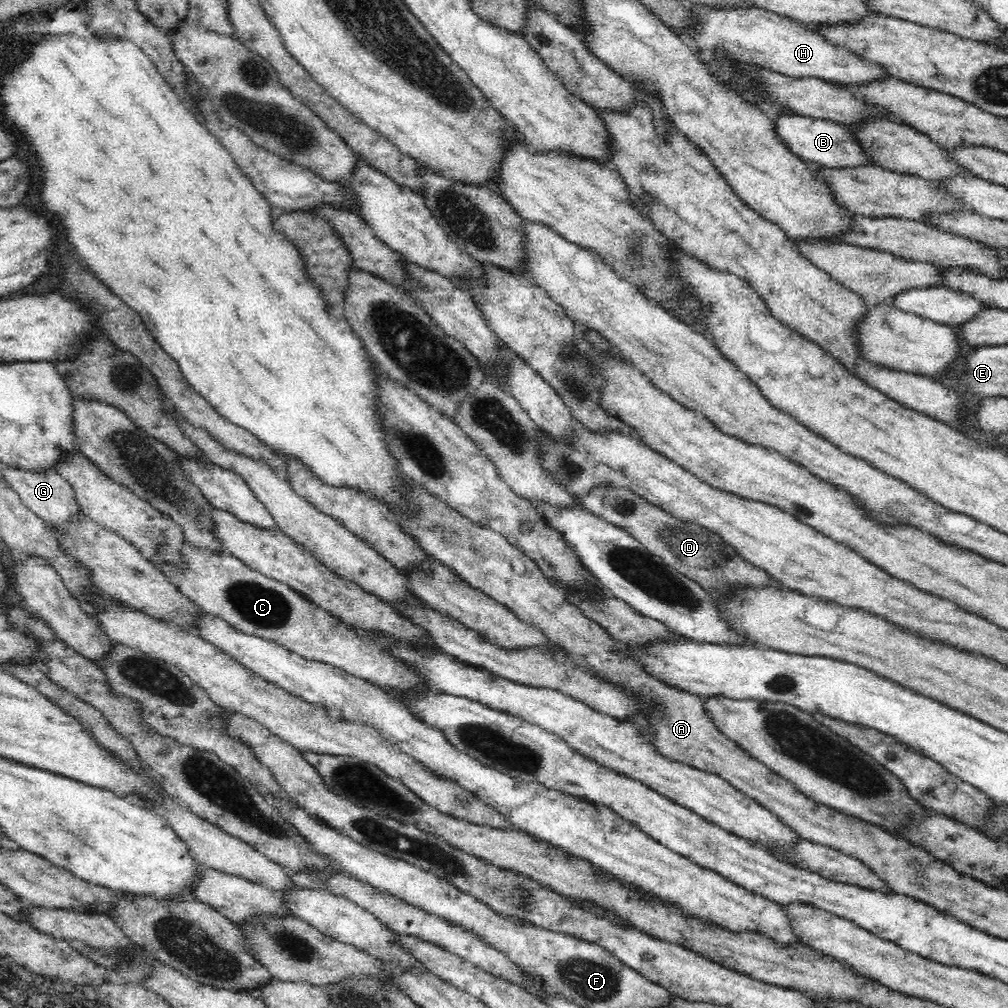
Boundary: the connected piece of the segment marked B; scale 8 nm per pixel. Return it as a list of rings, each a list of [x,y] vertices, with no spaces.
[[[777,112],[774,120],[774,134],[790,151],[806,162],[822,164],[828,168],[844,168],[844,166],[858,166],[858,164],[871,164],[862,151],[860,142],[857,142],[850,131],[841,123],[833,120],[802,116],[800,114]]]

